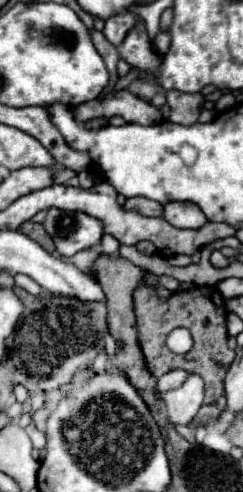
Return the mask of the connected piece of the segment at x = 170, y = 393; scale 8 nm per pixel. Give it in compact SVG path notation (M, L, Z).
M191 374L179 388L167 390L163 402L171 424L189 424L203 404L203 380Z

